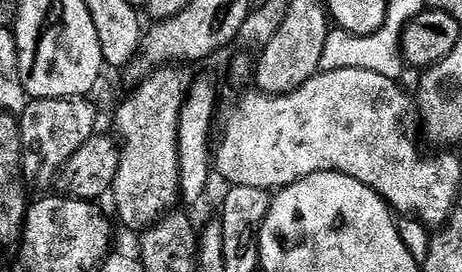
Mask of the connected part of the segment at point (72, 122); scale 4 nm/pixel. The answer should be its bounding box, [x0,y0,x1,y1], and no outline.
[18,98,96,190]

